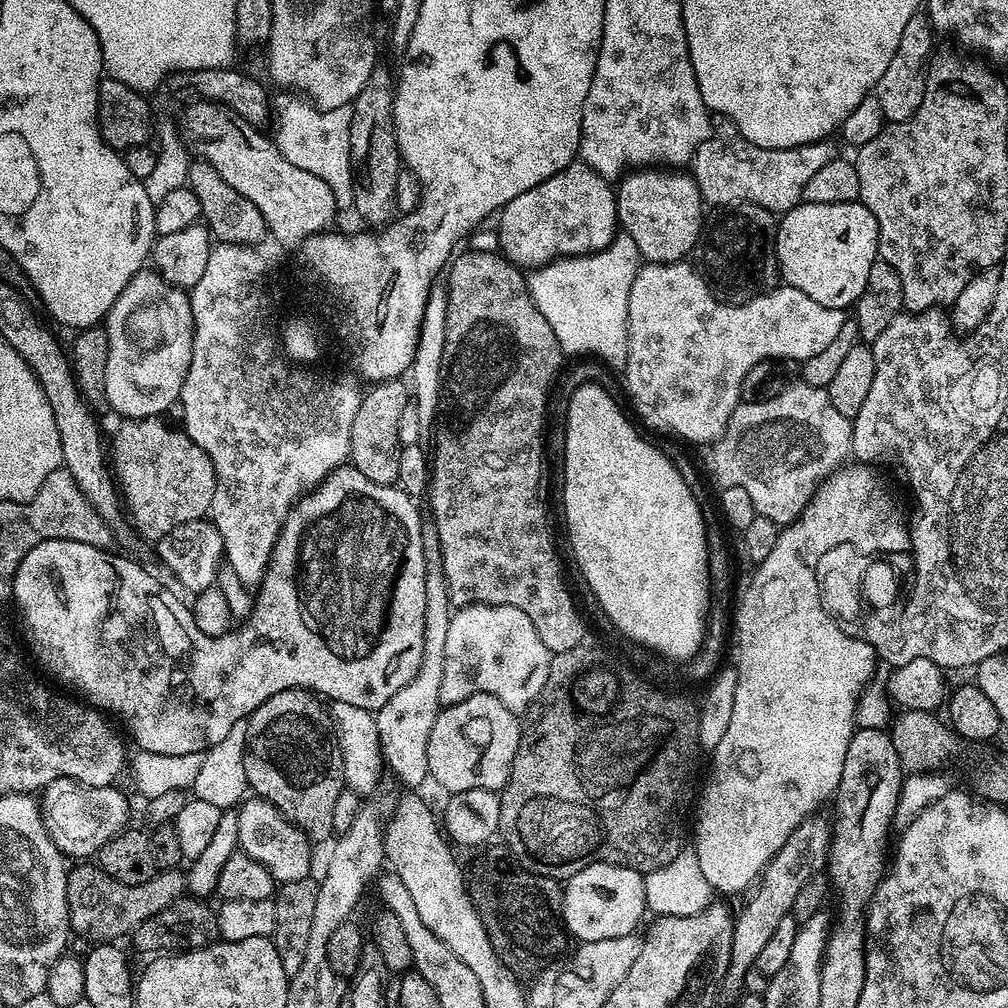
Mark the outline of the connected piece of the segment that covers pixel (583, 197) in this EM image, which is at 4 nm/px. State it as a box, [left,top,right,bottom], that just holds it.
[498,158,618,270]

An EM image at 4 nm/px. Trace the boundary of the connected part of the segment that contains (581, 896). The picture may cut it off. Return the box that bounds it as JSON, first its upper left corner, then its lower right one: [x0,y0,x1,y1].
[562,864,646,942]

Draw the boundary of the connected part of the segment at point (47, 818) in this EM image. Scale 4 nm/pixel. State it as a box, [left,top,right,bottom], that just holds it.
[38,776,129,858]

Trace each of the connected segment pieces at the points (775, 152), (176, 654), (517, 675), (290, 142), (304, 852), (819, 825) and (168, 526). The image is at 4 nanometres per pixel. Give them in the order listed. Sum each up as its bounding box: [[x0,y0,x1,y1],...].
[[690,127,837,214],[12,466,426,755],[440,604,553,713],[274,103,352,210],[238,799,313,884],[723,814,830,998],[110,416,216,542]]

